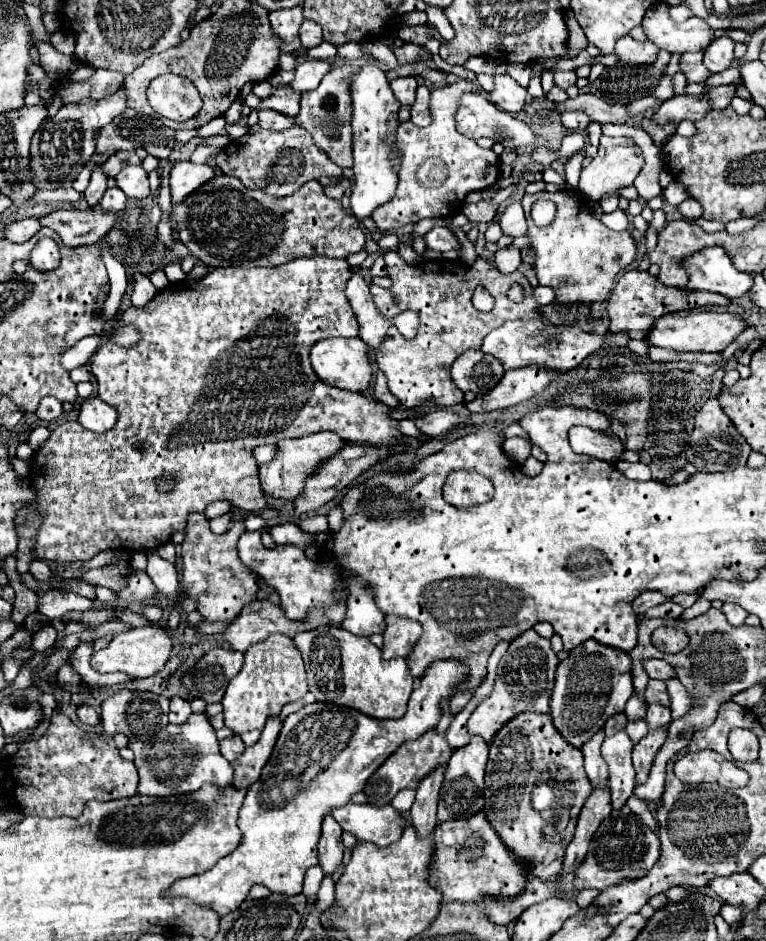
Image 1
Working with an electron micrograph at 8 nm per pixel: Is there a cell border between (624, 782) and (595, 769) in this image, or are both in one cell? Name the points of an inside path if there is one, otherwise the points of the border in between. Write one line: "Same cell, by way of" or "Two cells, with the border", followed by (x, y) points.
Two cells, with the border (605, 737), (605, 741), (603, 742), (601, 748), (601, 754), (602, 757), (604, 757), (604, 759), (606, 760), (608, 766), (608, 789)

